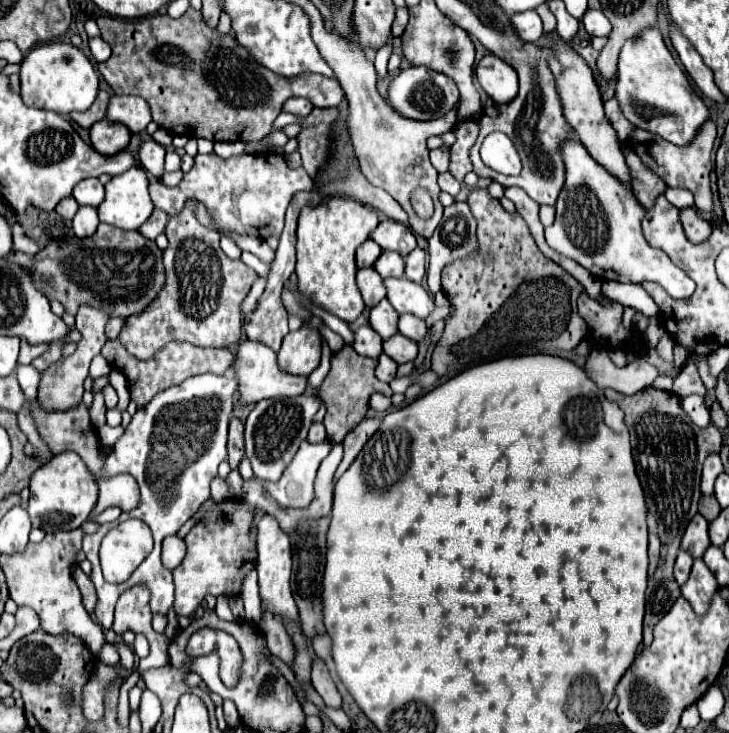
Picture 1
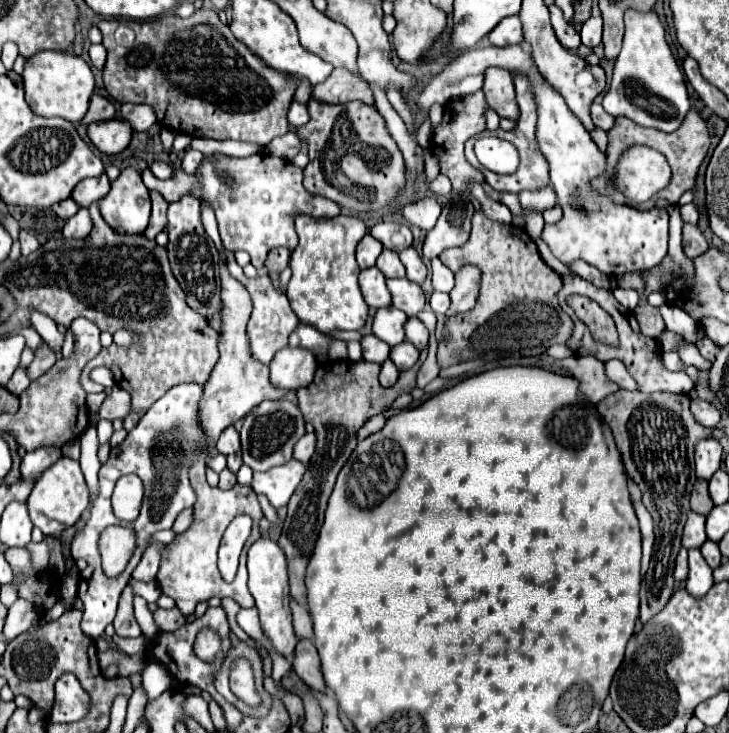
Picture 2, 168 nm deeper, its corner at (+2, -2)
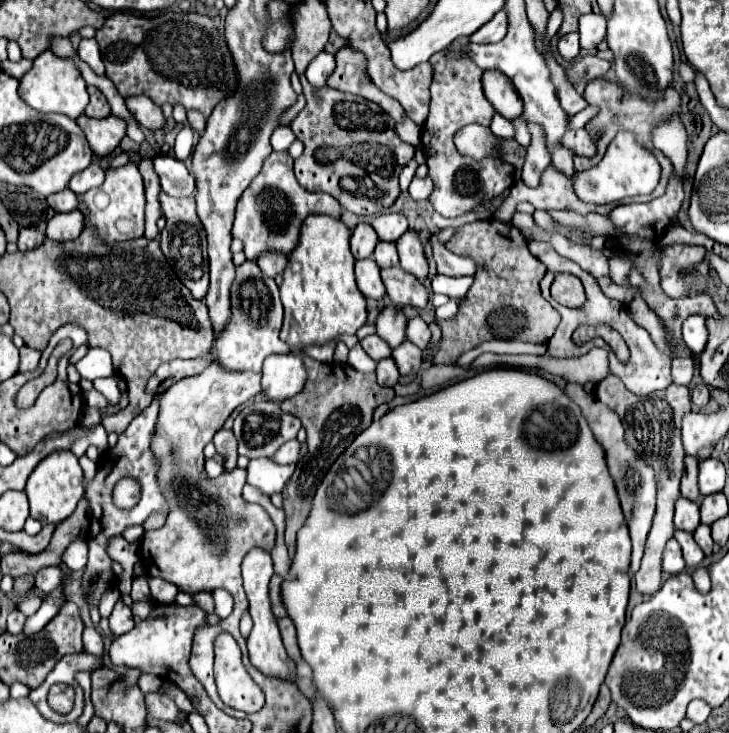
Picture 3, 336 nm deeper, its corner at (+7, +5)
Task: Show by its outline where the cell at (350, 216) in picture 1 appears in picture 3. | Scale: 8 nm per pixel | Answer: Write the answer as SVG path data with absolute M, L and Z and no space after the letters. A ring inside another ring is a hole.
M325 214L305 218L299 244L289 254L281 284L281 302L285 308L281 340L291 346L291 352L303 350L309 344L325 344L337 334L355 334L365 324L365 296L355 284L355 258L349 250L349 238L351 230L343 220Z

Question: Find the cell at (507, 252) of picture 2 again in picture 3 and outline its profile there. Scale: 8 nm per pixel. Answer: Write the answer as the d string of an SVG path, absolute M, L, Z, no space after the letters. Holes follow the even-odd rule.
M475 220L465 224L457 236L447 244L447 250L463 256L471 256L477 264L475 282L469 288L459 312L453 320L437 320L443 338L439 350L433 356L433 364L453 364L455 358L487 340L523 340L523 342L547 342L561 316L541 296L539 282L547 268L529 252L527 240L513 224L491 220Z

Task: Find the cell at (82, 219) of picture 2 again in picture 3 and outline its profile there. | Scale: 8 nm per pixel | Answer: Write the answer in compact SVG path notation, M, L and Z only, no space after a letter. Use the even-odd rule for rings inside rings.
M73 210L69 214L55 214L49 222L47 222L47 236L53 240L73 240L81 234L85 222L83 222L83 214L79 210Z

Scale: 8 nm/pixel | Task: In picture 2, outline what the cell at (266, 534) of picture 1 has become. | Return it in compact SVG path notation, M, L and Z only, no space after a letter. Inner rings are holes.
M268 537L256 541L248 551L248 587L252 597L256 599L256 609L260 613L260 625L264 637L270 641L272 649L282 657L290 659L296 647L296 635L292 629L292 613L290 613L290 593L288 593L288 575L286 575L286 559L284 551Z

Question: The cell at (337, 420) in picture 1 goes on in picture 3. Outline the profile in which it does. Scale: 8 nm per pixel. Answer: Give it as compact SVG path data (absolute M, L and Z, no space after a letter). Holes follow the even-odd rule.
M305 356L303 362L309 376L305 382L305 388L297 396L291 396L289 400L281 402L283 412L297 416L307 430L307 454L303 456L303 462L297 464L293 476L283 488L283 510L287 516L285 544L291 558L295 554L297 532L303 528L311 512L315 490L325 478L325 472L331 468L335 458L355 440L355 436L361 434L371 424L373 410L367 410L367 408L375 408L393 398L391 388L379 386L375 378L369 378L367 382L367 374L357 372L355 368L349 368L349 364L339 364L339 362L327 364L327 362L317 362L309 356ZM319 392L321 392L321 406L319 406Z

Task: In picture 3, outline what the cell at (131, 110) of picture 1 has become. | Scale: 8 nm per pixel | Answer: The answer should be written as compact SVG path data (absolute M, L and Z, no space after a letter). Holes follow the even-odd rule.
M129 96L125 104L139 122L139 126L145 126L149 130L157 130L163 126L165 118L161 114L161 108L149 96Z

